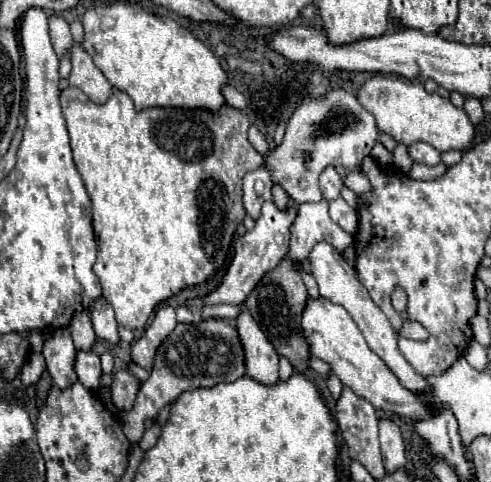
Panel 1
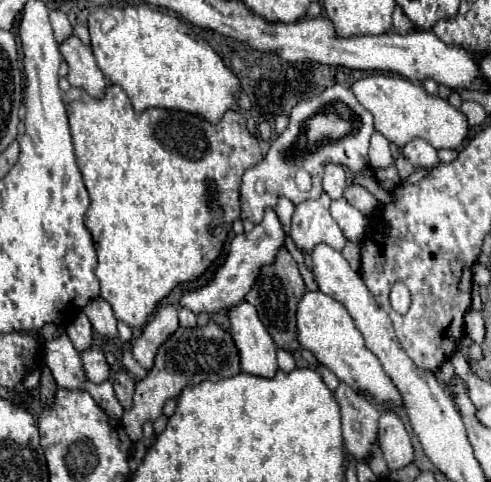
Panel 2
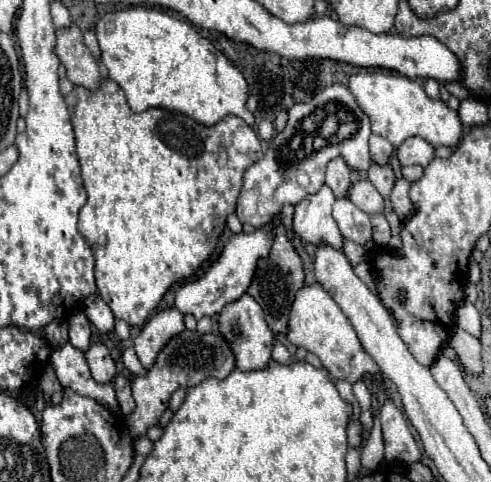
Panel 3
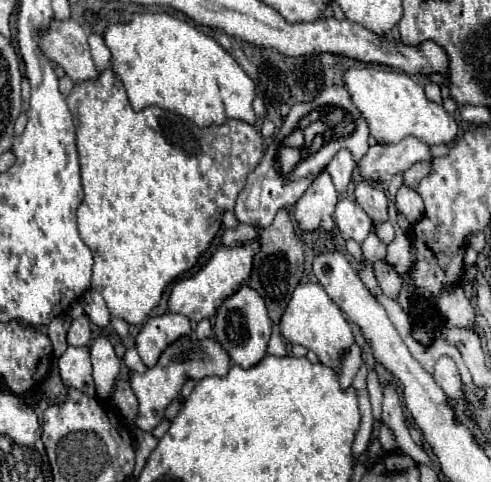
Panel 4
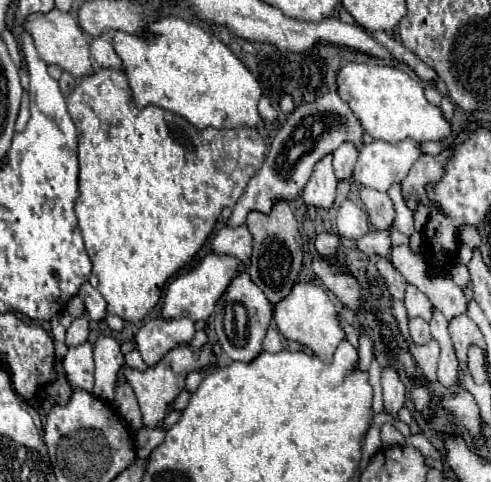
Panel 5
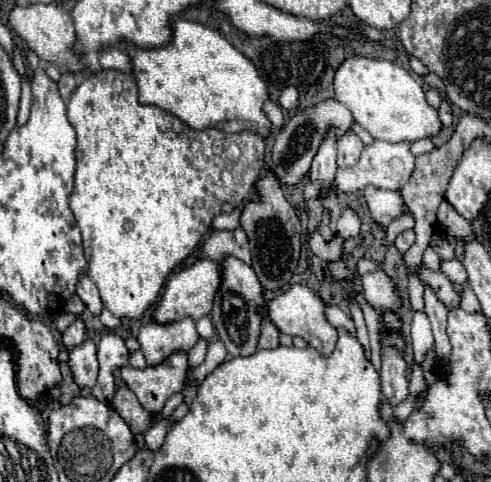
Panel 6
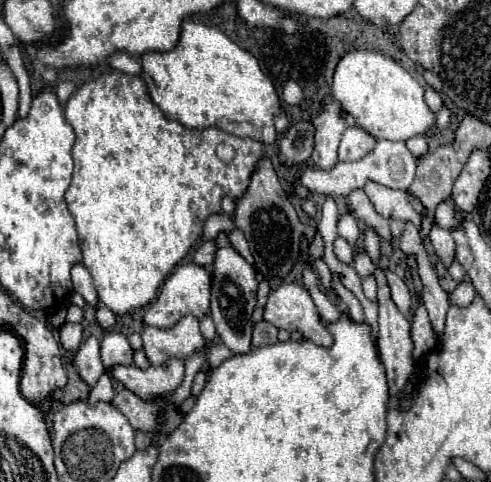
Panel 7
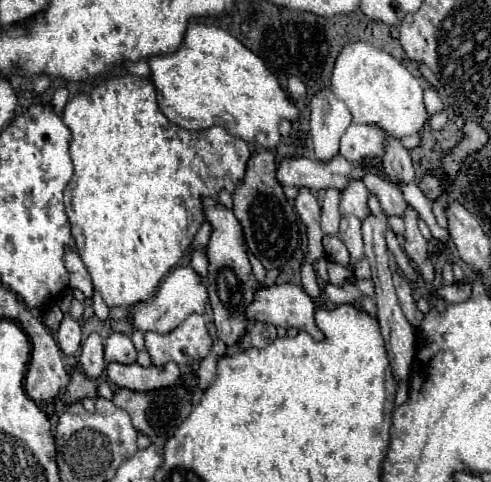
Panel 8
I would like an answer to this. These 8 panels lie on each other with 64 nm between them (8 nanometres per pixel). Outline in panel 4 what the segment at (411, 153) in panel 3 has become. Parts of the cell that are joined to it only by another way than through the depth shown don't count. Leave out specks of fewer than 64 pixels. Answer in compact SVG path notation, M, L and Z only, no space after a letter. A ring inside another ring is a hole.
M414 136L404 138L398 144L370 146L368 154L358 164L364 180L376 184L376 188L388 188L390 178L396 172L406 172L416 162L430 162L430 146Z

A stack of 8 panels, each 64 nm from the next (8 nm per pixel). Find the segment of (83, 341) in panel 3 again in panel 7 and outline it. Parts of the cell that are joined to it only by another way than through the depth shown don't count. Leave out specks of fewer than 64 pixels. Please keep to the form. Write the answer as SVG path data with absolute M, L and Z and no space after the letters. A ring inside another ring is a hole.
M62 324L60 328L60 342L66 352L76 352L82 342L82 326L80 324Z

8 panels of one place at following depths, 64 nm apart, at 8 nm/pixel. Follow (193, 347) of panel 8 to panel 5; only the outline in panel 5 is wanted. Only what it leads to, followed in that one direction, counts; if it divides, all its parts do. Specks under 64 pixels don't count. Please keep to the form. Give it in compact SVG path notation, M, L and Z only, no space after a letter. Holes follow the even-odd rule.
M154 318L138 330L136 348L144 362L154 366L170 348L190 342L194 332L194 322L190 318Z

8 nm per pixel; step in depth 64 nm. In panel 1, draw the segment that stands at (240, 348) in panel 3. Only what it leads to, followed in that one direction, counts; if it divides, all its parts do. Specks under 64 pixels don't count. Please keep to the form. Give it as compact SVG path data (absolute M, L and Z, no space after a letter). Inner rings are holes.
M246 308L238 316L238 334L246 352L246 376L260 384L276 384L278 354Z

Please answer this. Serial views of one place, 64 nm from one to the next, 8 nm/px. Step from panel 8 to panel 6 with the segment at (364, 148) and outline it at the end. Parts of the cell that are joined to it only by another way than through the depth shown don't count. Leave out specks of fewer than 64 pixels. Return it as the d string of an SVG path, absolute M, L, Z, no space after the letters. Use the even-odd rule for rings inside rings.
M346 132L338 140L338 168L350 168L352 164L356 164L362 148L362 140L354 132Z

